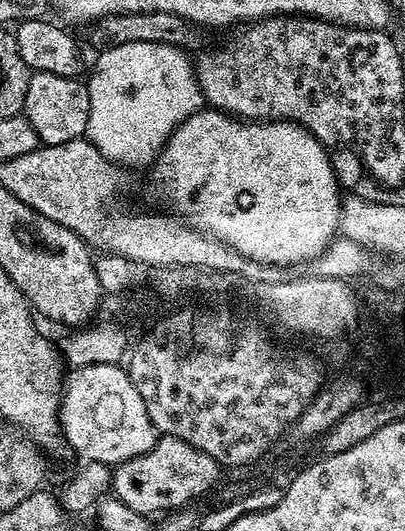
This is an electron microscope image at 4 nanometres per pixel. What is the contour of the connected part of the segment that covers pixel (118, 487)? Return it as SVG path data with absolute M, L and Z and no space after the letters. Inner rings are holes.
M159 435L158 441L144 454L117 465L112 472L112 492L124 506L147 514L165 514L182 510L198 500L218 480L220 466L204 450L188 446L175 436Z

